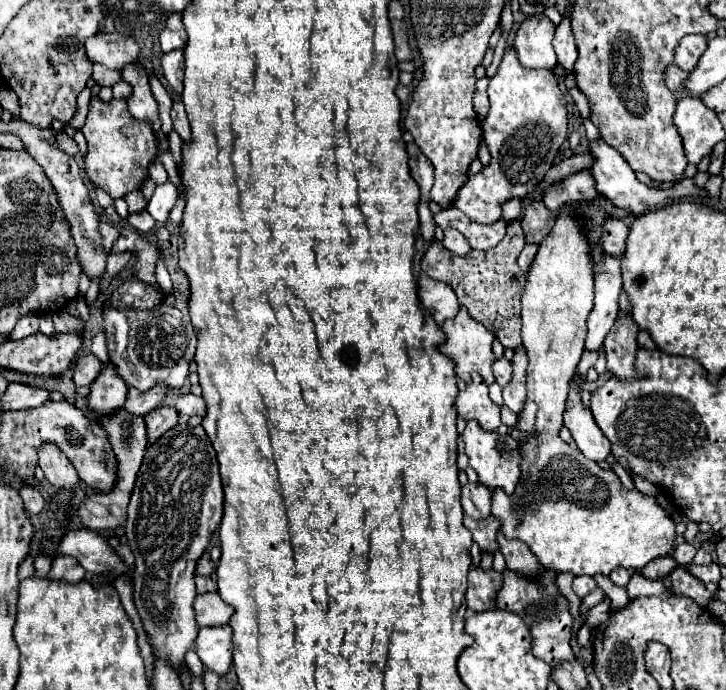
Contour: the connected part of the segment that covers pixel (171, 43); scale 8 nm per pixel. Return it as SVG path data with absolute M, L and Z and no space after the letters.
M175 12L173 16L169 16L165 30L159 34L159 44L161 44L163 52L171 52L171 50L183 48L185 42L187 42L187 34L181 24L181 14Z

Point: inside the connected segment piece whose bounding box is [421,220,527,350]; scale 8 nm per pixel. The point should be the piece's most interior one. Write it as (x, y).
(489, 285)

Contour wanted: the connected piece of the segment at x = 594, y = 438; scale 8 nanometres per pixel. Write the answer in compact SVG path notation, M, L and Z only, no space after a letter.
M571 380L571 392L569 392L569 398L567 398L563 422L571 430L575 442L577 442L577 448L587 458L597 460L597 462L609 458L611 444L605 438L605 434L597 428L591 410L581 402L579 388L573 386L573 380Z

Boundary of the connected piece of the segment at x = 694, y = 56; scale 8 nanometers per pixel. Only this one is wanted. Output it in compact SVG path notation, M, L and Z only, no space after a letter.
M691 34L685 36L677 50L675 50L675 64L687 72L693 70L693 66L697 66L697 60L703 56L705 48L707 48L707 34Z

